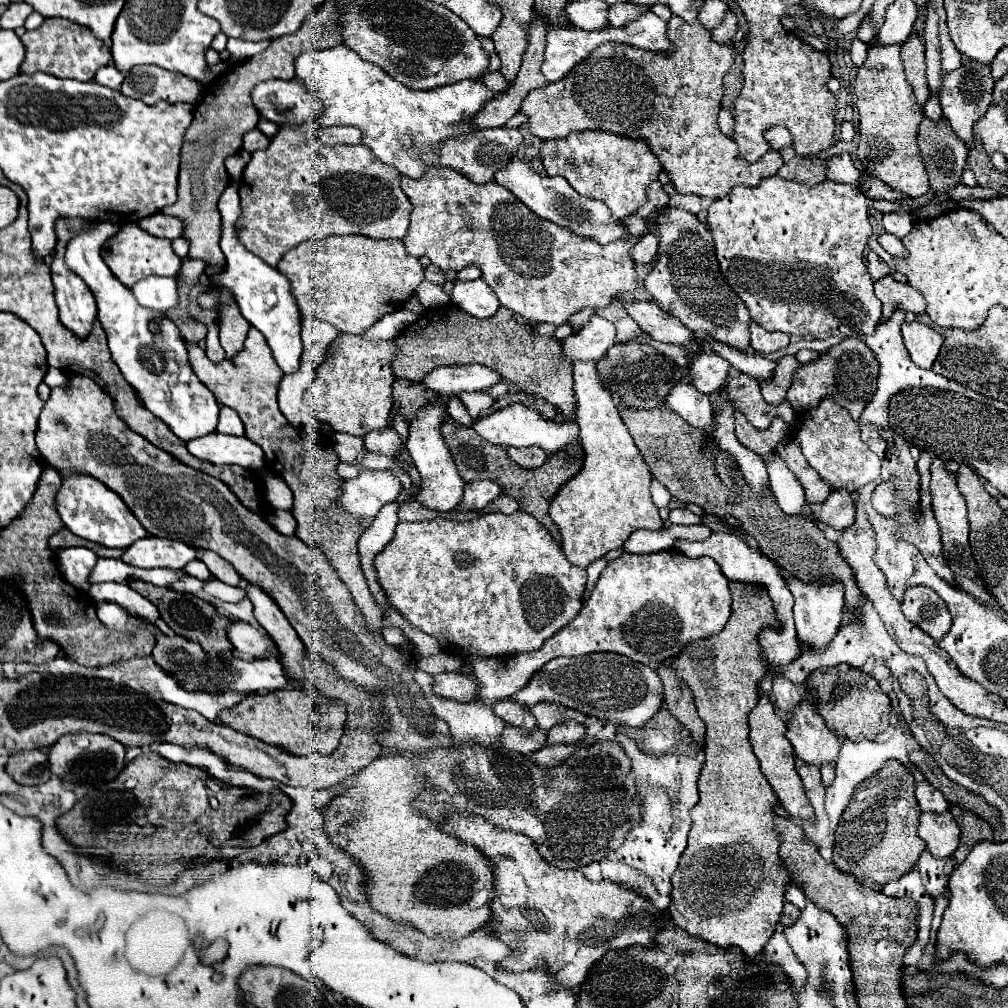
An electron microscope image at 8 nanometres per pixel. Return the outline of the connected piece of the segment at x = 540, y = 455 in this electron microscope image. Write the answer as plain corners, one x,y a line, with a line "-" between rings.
537,446
529,448
509,448
509,456
521,466
521,468
539,468
547,460
547,452

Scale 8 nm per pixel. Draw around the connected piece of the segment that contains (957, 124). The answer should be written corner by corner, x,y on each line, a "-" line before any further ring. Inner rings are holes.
963,60
961,68
955,72
949,72
943,76
943,86
939,92
939,102
943,108
945,118
949,120
953,132
967,144
975,144
975,134
973,134
973,124
987,112
991,106
991,92
993,92
993,76
991,76
991,66
973,62
973,60

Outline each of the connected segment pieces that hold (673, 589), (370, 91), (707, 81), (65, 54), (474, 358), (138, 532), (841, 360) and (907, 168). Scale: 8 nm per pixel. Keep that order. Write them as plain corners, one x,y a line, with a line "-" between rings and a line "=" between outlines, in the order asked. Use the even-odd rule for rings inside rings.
677,548
655,554
627,554
607,564
589,600
561,632
529,654
477,658
473,676
479,682
481,702
511,698
523,688
533,672
557,656
583,656
591,652
615,652
635,662
665,662
687,642
721,632
731,614
731,592
727,578
713,558
687,558
=
345,46
301,54
295,60
295,78
303,80
309,92
319,96
325,106
317,124
361,128
363,144
369,146
381,162
409,178
421,178
429,166
439,166
439,156
433,148
449,136
475,130
467,126
467,120
475,116
487,100
495,98
495,94
477,80
463,80
433,90
411,90
=
673,16
667,22
667,36
673,42
671,54
653,54
637,46
605,42
581,64
577,64
563,80
529,92
521,104
521,112
525,112
529,118
529,130
541,140
565,138
575,130
605,130
611,134
645,140
671,178
677,194
705,194
717,200
727,196
733,186
753,188
761,178
775,176
784,163
779,152
771,149
761,160
753,164
745,162
739,158
737,144
721,134
717,126
717,112
723,98
723,76
733,66
735,48
731,44
717,44
711,40
711,32
699,22
687,24
679,16
=
45,18
45,22
31,32
21,36
25,44
25,60
21,64
23,74
45,72
57,78
73,78
79,82
89,82
95,72
111,62
111,52
101,40
97,40
85,26
69,22
65,18
=
455,304
427,308
419,322
405,328
395,340
397,354
391,362
391,372
397,378
421,382
423,376
437,366
451,364
483,364
499,372
503,380
517,386
519,392
545,398
557,408
565,422
575,422
577,400
571,388
571,364
563,358
561,342
555,336
539,336
529,322
517,322
513,312
499,306
499,310
485,320
479,320
=
83,474
65,476
61,492
57,496
57,510
65,528
69,528
75,536
87,538
107,548
125,550
135,540
147,536
145,528
139,524
133,512
125,506
125,502
115,492
111,492
105,484
97,482
91,476
83,476
=
845,338
839,344
831,346
817,360
797,366
787,390
787,402
795,408
795,412
801,412
807,408
815,408
823,398
833,398
837,404
849,410
853,420
857,420
875,392
877,374
879,364
865,342
861,338
=
877,46
869,48
865,64
857,70
855,80
855,94
857,94
857,112
859,112
859,140
865,140
865,146
881,146
881,152
891,152
891,188
909,196
909,198
921,198
929,192
929,180
927,170
923,166
919,148
917,148
917,128
923,118
921,106
915,102
911,84
905,80
903,62
899,58
901,46

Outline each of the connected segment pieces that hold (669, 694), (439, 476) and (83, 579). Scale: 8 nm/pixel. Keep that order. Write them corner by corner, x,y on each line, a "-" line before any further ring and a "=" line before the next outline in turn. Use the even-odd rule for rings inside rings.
661,664
657,672
663,682
663,698
665,698
665,704
671,716
679,720
691,732
693,740
703,748
705,746
705,724
697,716
691,690
681,684
681,680
675,676
669,664
=
439,396
435,404
431,404
429,408
421,408
417,418
409,426
409,438
407,438
407,448
421,474
421,490
415,494
415,500
425,508
431,508
437,512
453,510
463,498
463,486
465,486
465,482
461,480
453,464
453,458
449,456
449,448
439,432
439,426
445,418
445,410
447,410
447,396
=
65,548
57,552
57,570
61,578
81,592
87,592
91,588
89,574
93,572
95,564
97,556
87,548

